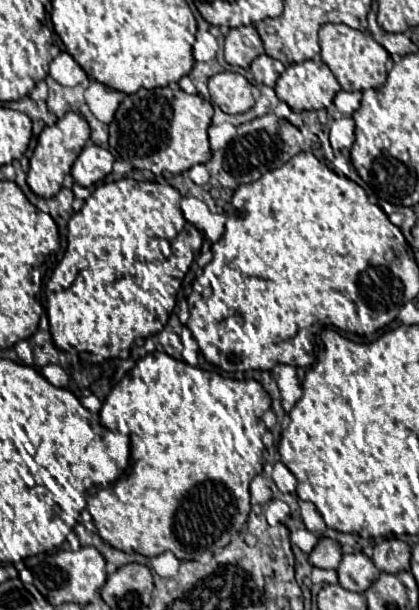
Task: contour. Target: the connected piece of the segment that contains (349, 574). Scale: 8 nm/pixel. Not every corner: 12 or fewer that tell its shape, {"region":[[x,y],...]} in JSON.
{"region":[[362,552],[344,554],[340,586],[364,592],[380,570]]}

